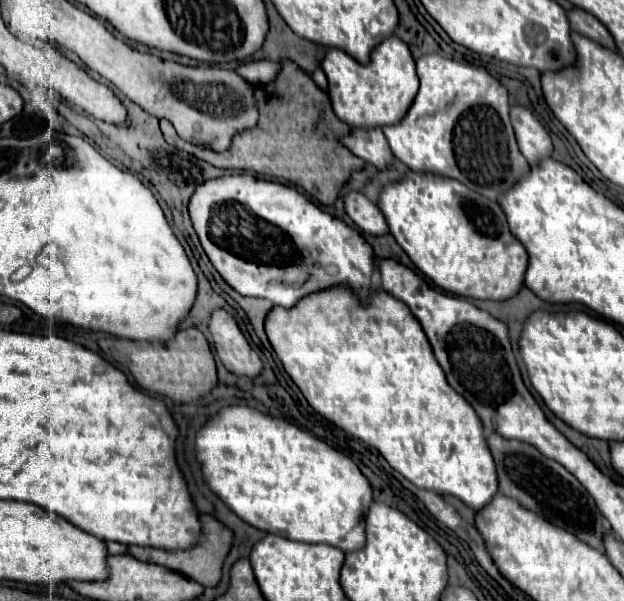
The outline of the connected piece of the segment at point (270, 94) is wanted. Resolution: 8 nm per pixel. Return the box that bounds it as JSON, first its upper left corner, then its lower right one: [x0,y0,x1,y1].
[161,60,367,204]

